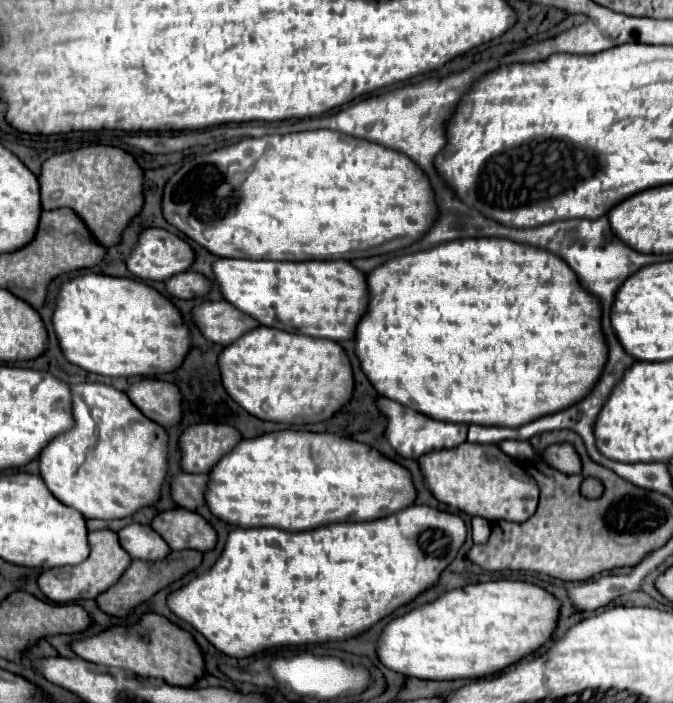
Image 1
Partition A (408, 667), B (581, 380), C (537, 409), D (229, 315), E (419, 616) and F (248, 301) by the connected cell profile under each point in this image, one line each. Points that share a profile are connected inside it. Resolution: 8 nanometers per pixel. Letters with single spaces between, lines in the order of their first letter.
A E
B C
D
F

